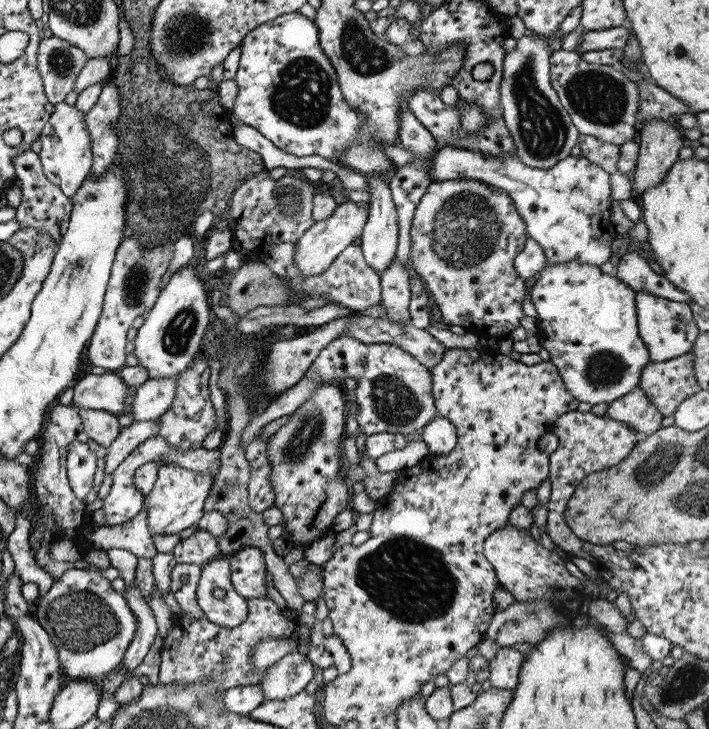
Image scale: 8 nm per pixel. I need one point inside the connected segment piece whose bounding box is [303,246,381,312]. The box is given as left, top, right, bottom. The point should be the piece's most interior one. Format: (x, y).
(349, 281)

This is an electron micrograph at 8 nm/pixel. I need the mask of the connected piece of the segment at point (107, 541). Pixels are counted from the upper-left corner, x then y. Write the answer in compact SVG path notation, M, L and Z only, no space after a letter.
M141 509L136 516L118 526L92 525L90 530L85 531L85 535L90 546L98 550L123 548L137 558L152 558L158 553L147 525L146 509Z

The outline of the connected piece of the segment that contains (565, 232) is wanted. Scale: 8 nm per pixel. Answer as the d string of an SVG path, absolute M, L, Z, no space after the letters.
M443 147L429 160L431 182L479 180L506 191L526 225L527 236L538 241L553 265L578 261L600 266L610 259L612 241L620 233L612 224L610 175L601 166L579 156L568 156L552 168L526 166L516 154L498 157L457 147Z

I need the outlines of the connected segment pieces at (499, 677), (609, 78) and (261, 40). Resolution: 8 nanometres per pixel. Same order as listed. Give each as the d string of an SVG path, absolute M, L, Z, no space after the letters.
M512 647L498 649L494 658L489 660L491 686L513 691L525 658L524 653Z
M553 51L549 69L551 85L570 113L580 135L594 136L602 142L620 148L627 140L634 140L637 132L639 88L630 78L612 65L588 64L576 51Z
M299 12L284 14L251 30L242 41L241 59L235 75L240 92L230 111L232 116L236 116L240 123L256 128L286 154L298 158L322 156L337 160L348 144L353 144L359 138L359 130L365 118L357 110L351 109L345 100L336 69L321 49L319 30L314 20Z

